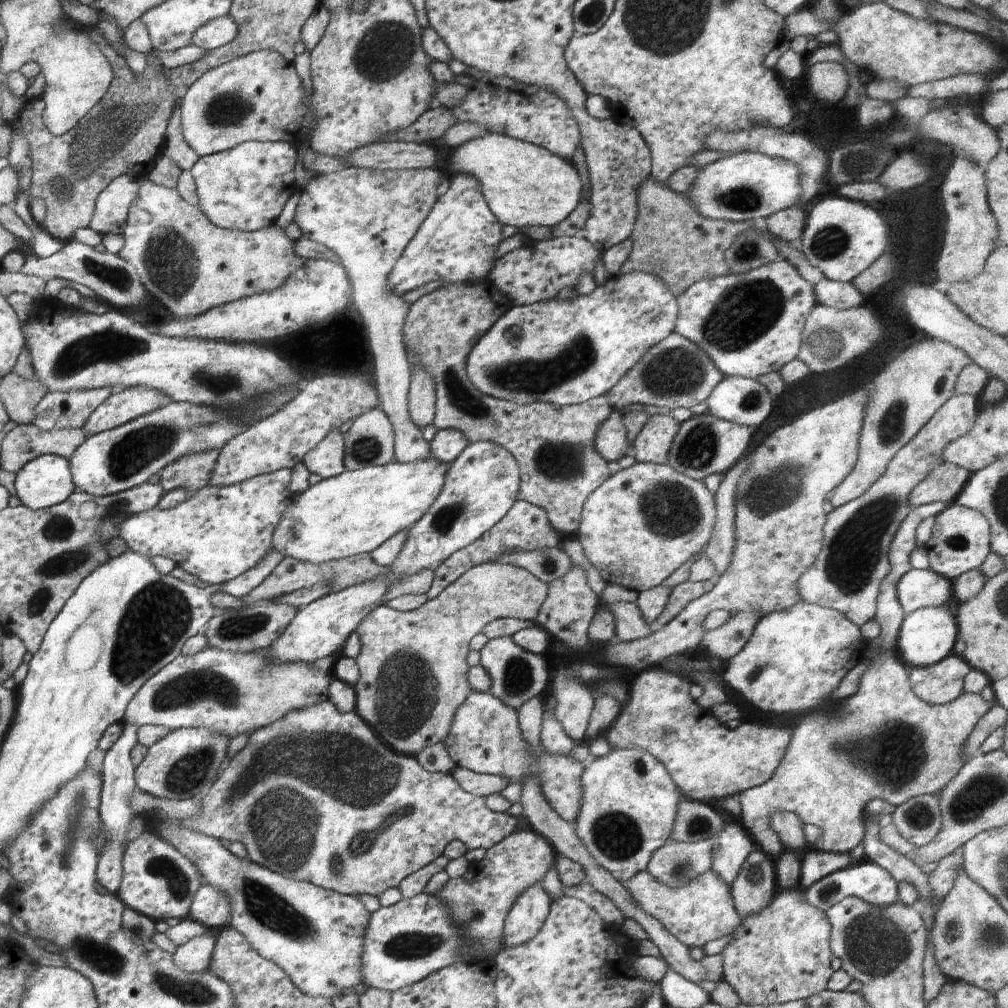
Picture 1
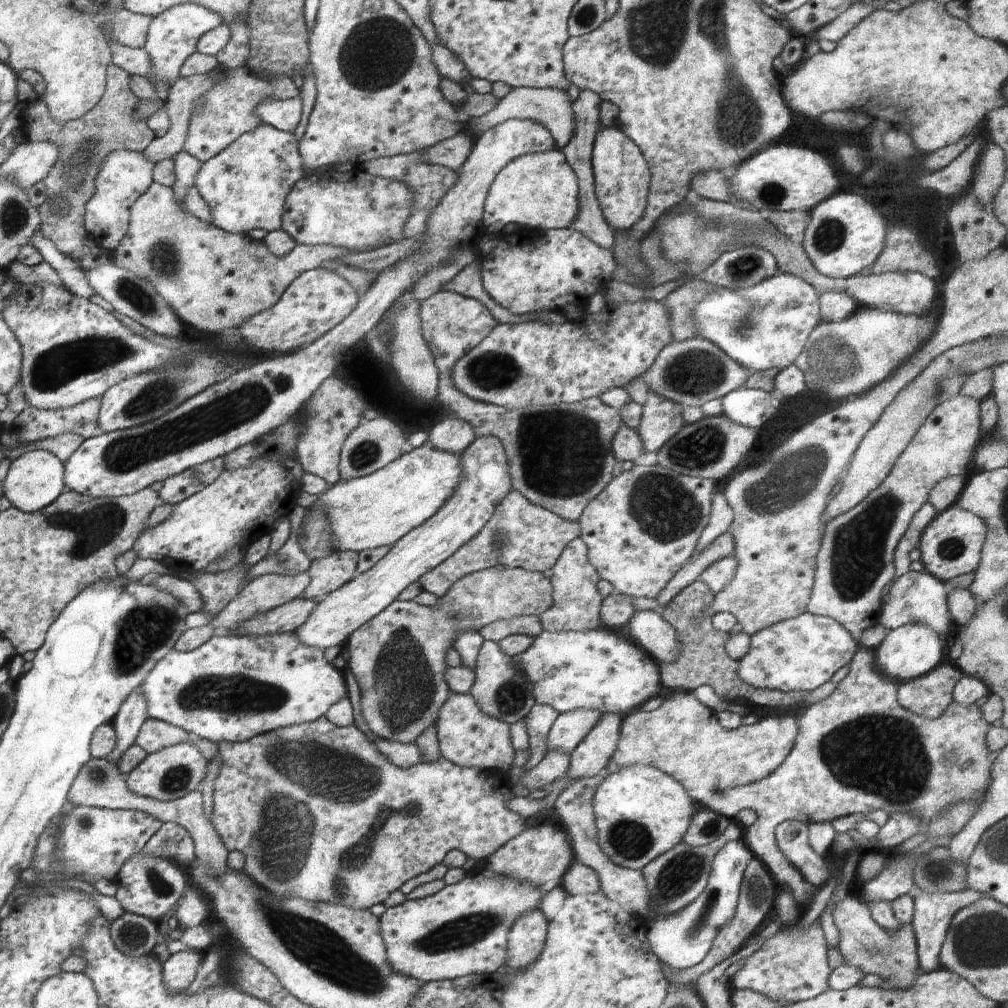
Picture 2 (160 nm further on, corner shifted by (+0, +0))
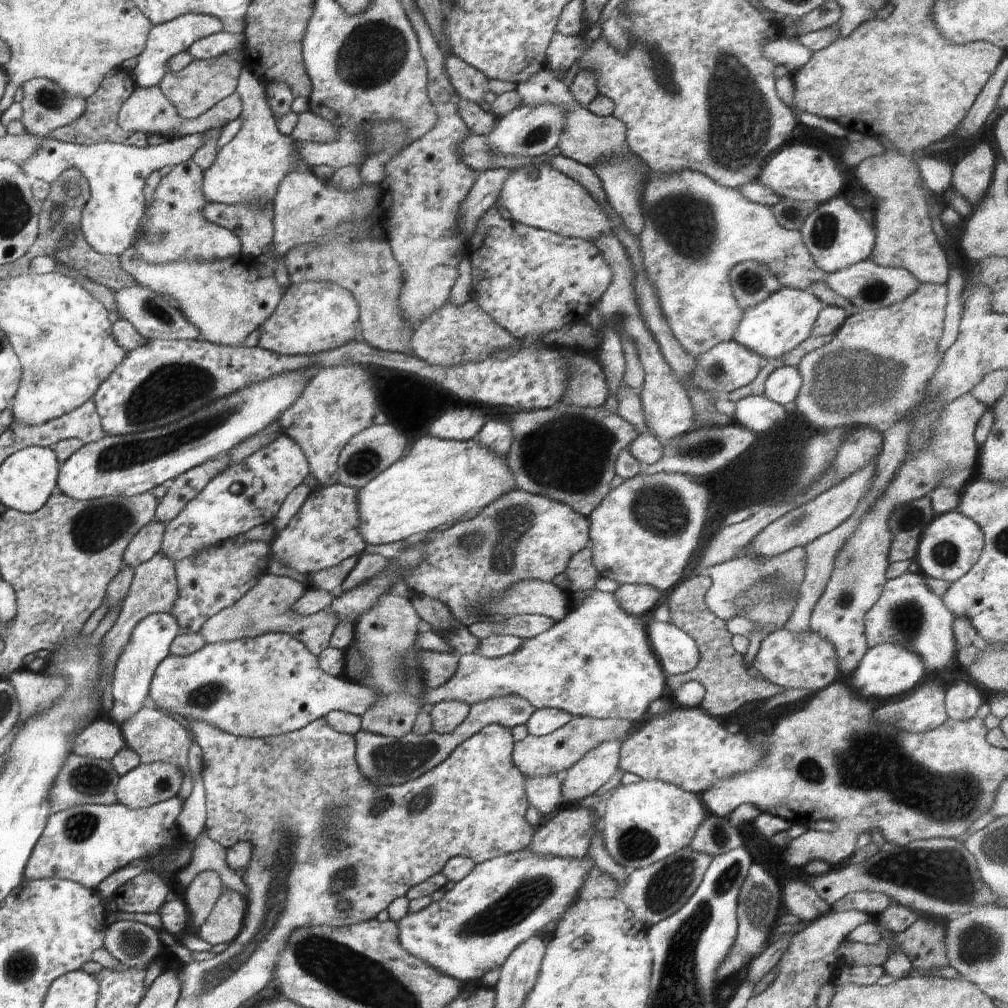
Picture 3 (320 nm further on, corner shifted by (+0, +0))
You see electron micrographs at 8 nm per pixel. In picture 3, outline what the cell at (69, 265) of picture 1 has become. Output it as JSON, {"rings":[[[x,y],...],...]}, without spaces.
{"rings":[[[134,284],[131,287],[116,291],[114,294],[120,316],[133,324],[140,336],[144,336],[146,340],[200,339],[198,328],[189,322],[183,312],[168,304],[162,295],[154,292],[151,288]]]}

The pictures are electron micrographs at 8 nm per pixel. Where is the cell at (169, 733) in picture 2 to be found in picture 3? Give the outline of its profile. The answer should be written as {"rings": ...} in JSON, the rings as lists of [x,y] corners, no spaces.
{"rings":[[[144,705],[140,707],[140,710],[132,713],[132,716],[123,720],[120,728],[126,746],[138,754],[142,763],[170,763],[179,767],[182,773],[189,770],[192,739],[182,723],[176,722],[176,717],[168,712]]]}

